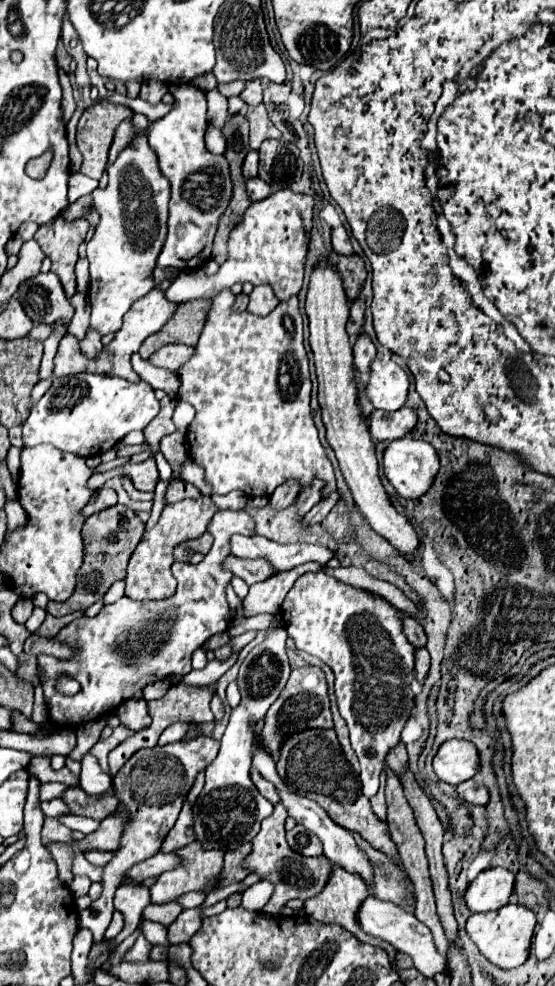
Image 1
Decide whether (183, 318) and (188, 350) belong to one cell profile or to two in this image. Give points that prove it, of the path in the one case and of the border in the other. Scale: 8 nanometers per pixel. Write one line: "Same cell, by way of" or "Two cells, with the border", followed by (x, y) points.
Two cells, with the border (149, 360), (149, 358), (156, 351), (159, 351), (162, 347), (168, 346), (169, 344), (185, 343), (188, 345), (195, 346)

